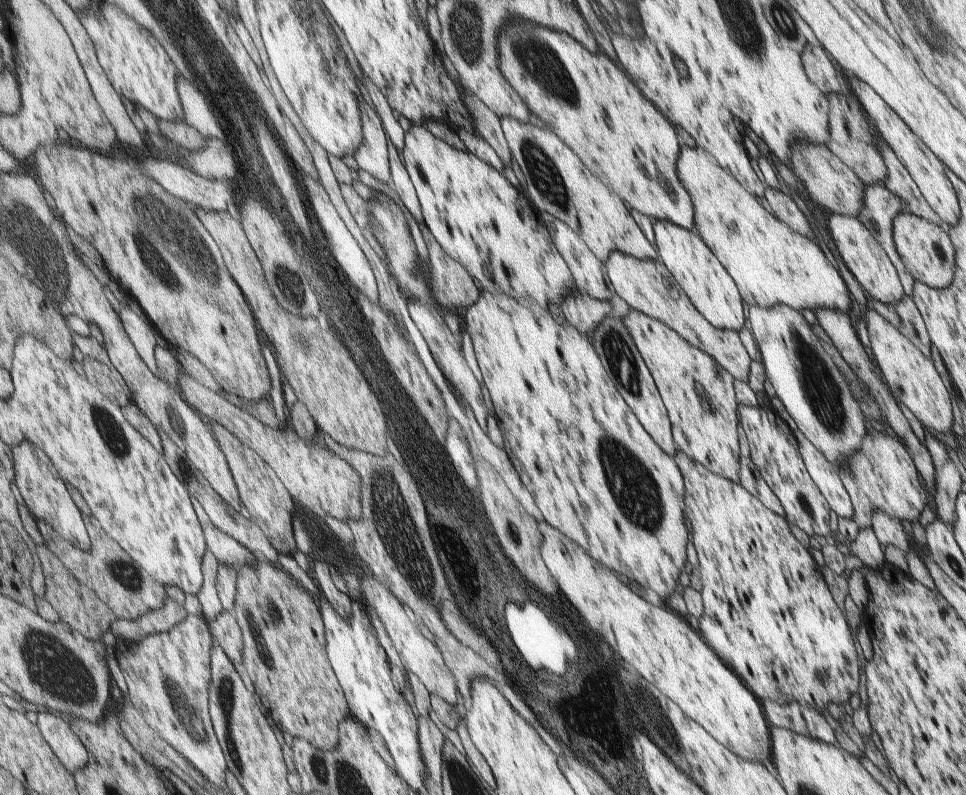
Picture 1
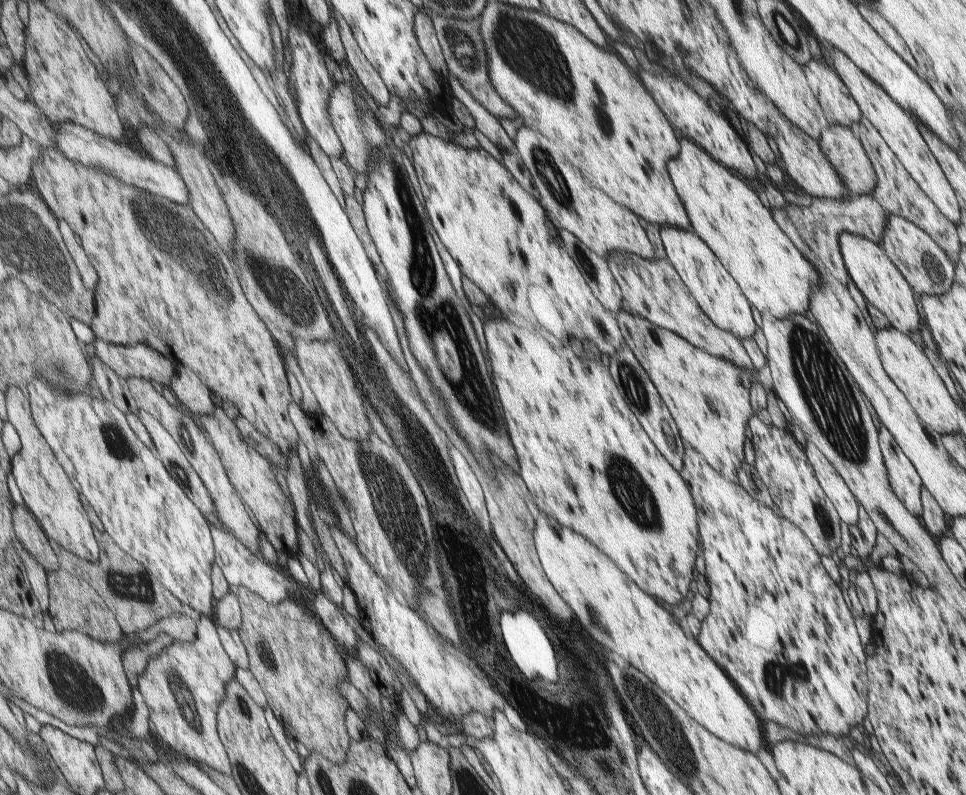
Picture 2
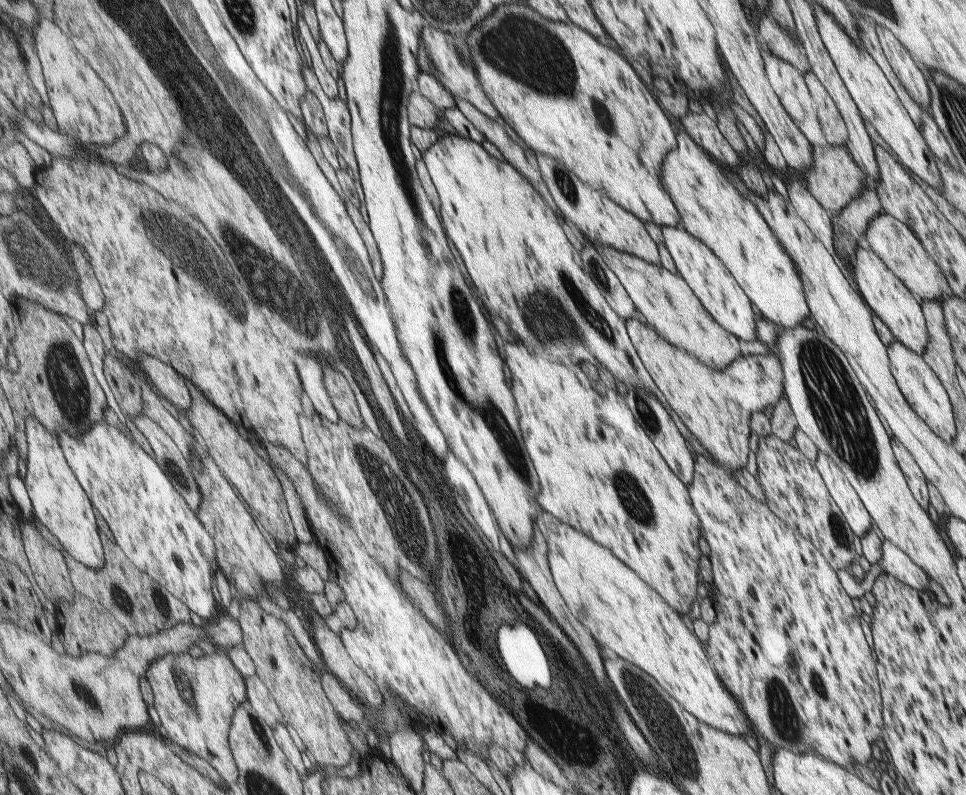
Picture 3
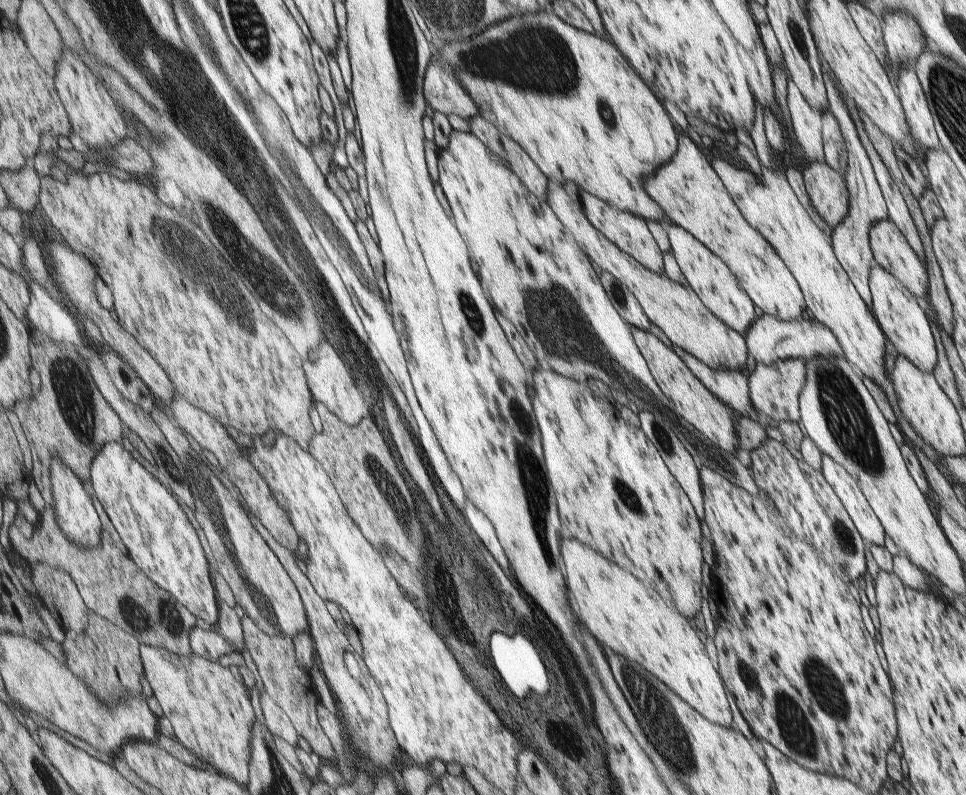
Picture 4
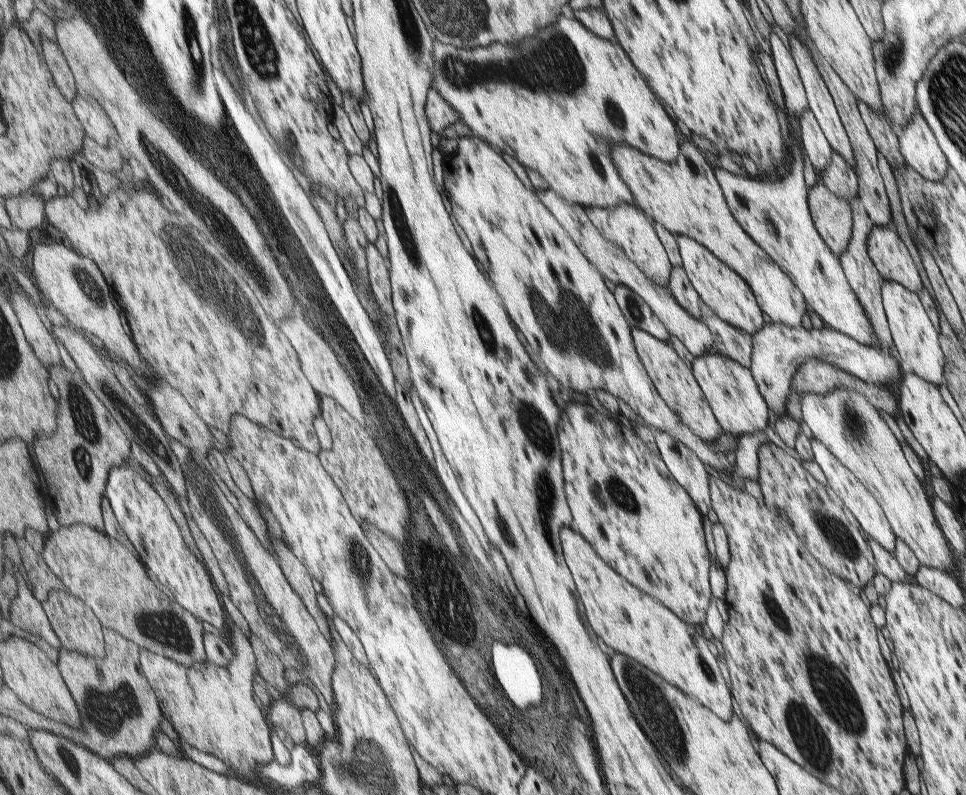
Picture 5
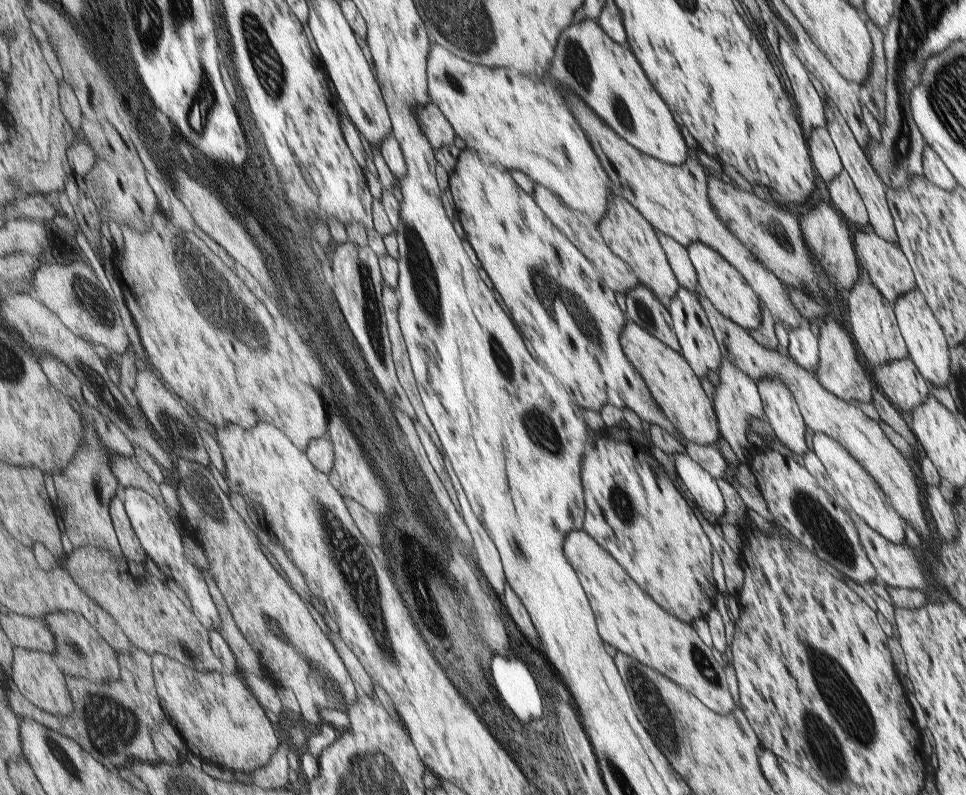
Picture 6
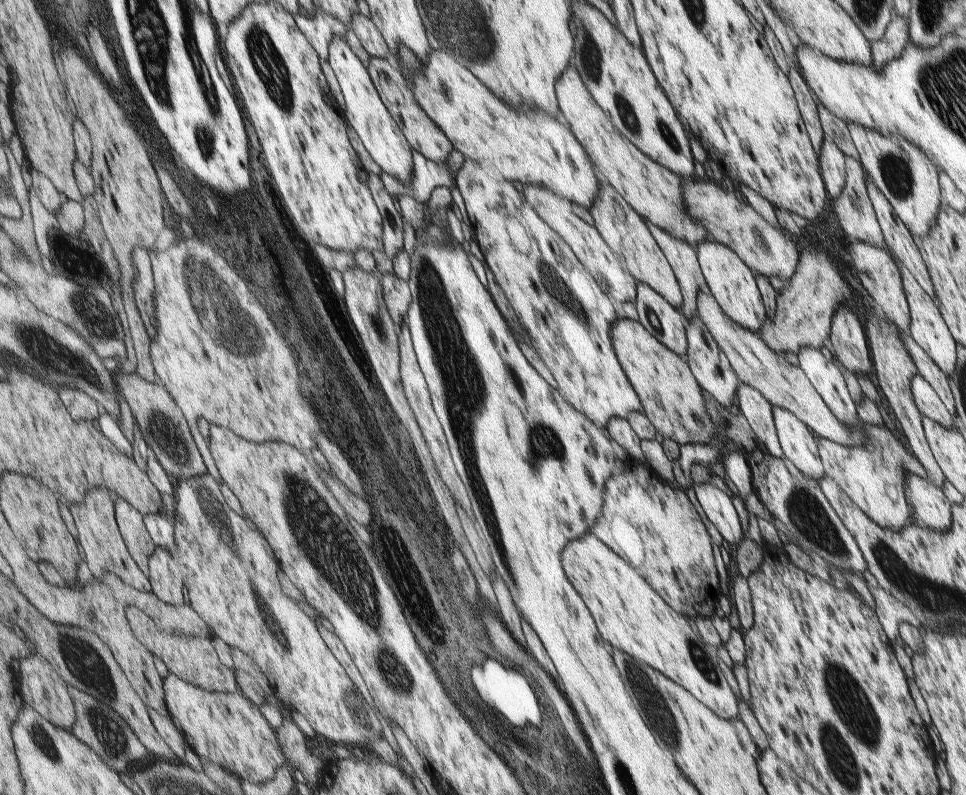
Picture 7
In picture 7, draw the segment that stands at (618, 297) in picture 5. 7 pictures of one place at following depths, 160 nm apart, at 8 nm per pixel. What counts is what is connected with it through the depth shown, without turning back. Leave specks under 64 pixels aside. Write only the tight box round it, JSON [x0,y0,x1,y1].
[634,283,686,354]

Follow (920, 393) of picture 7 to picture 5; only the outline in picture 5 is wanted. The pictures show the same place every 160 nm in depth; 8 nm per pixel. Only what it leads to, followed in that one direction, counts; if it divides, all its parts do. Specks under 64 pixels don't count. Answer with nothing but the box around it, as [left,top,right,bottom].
[749,323,903,417]

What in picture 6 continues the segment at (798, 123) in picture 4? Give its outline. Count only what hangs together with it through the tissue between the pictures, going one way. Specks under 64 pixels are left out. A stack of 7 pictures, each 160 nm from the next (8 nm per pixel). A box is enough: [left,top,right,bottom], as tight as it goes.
[808,126,843,183]

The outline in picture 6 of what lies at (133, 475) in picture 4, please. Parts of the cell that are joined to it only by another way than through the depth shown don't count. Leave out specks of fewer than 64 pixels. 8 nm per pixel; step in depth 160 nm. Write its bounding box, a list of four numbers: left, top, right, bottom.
[120,487,221,630]

